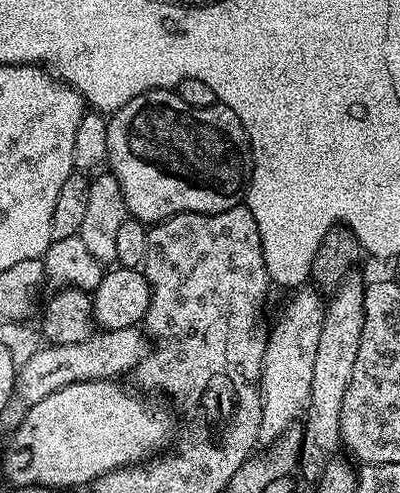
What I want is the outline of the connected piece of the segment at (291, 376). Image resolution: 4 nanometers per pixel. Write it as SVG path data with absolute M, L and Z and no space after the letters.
M301 287L294 293L297 294L290 299L277 327L268 332L261 364L261 437L269 443L283 436L290 425L300 422L309 408L311 374L315 371L315 354L319 348L319 335L323 332L326 302L321 301L322 294L313 287Z

